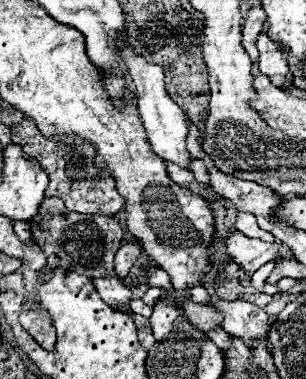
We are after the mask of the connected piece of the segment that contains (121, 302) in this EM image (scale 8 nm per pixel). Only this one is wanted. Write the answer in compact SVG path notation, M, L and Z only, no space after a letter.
M102 277L102 279L96 279L94 281L94 287L100 293L100 297L102 297L104 303L108 303L114 309L120 309L120 311L132 315L132 309L130 309L132 291L118 277Z

